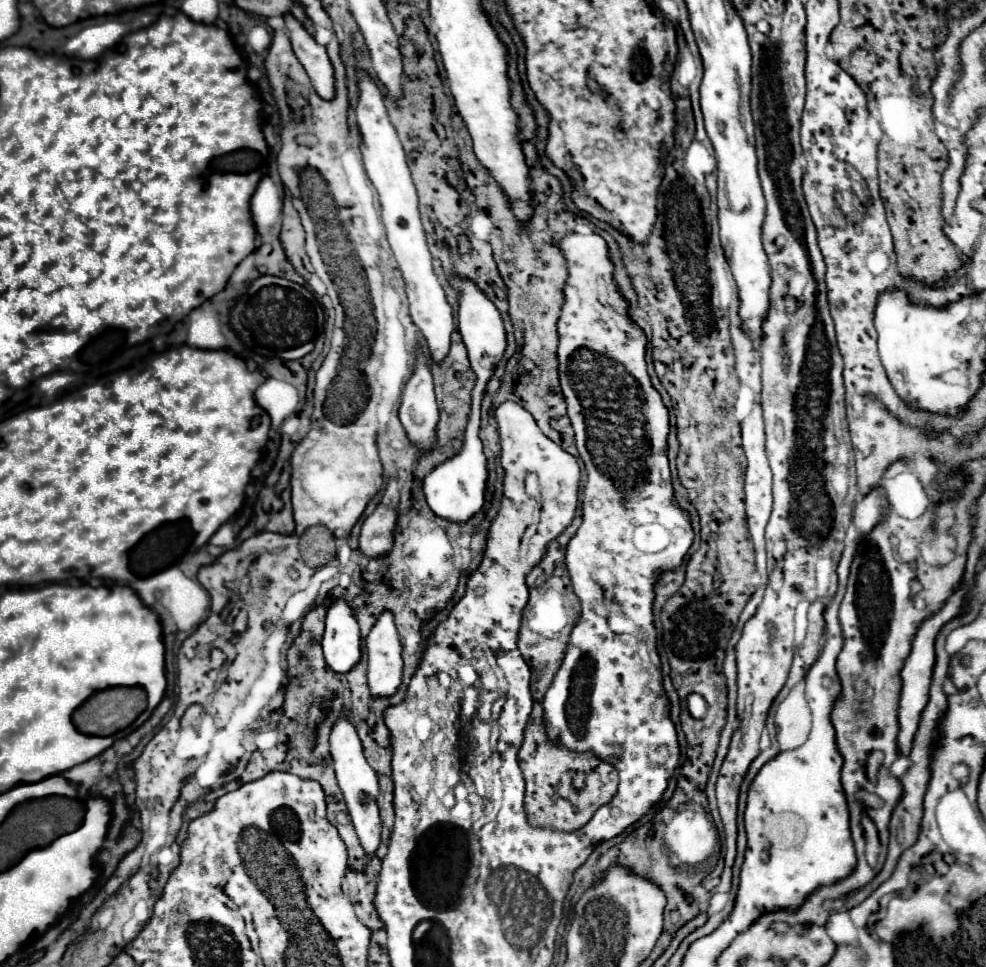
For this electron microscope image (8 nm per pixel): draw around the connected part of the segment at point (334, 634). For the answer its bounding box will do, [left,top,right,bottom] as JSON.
[322,598,360,672]

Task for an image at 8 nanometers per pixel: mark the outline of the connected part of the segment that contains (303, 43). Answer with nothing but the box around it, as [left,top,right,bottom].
[284,14,334,100]

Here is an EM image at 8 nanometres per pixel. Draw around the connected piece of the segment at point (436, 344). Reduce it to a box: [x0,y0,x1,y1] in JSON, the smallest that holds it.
[354,68,454,362]

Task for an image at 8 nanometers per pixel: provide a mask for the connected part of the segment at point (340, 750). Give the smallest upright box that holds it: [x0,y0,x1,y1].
[330,718,380,856]

